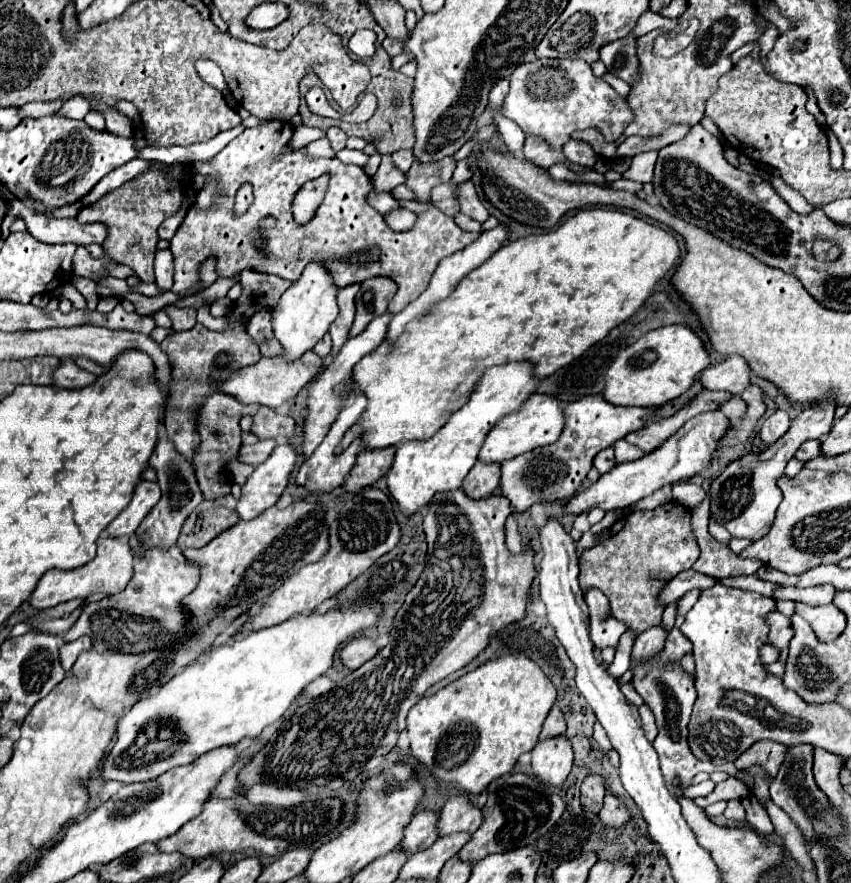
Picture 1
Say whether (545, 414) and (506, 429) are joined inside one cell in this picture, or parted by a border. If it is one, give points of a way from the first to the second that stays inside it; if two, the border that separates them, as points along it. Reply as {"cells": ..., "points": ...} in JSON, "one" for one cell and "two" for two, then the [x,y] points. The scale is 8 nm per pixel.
{"cells":"one","points":[[526,423]]}

